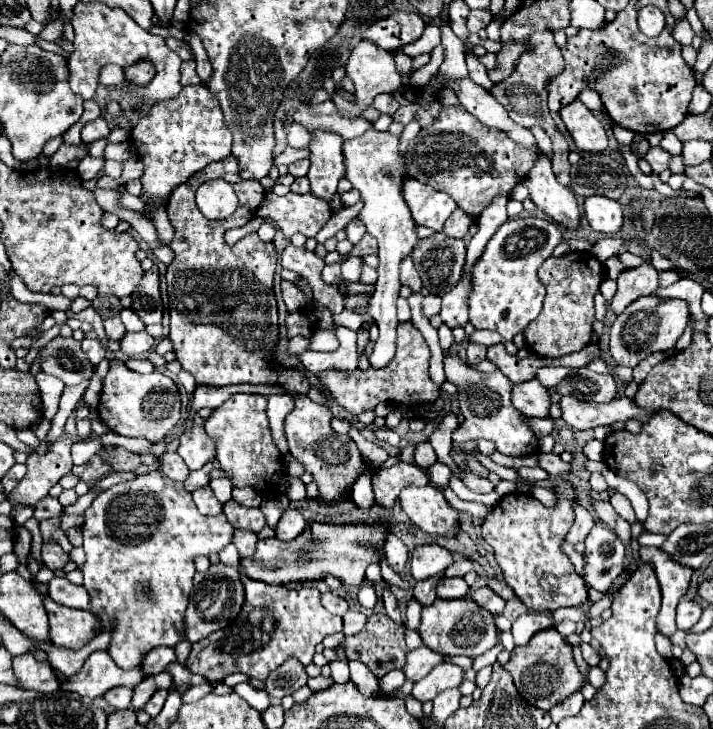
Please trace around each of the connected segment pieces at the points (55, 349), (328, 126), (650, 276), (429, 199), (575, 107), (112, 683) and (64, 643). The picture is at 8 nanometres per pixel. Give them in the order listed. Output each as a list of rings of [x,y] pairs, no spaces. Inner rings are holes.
[[[54,337],[38,349],[38,359],[44,373],[62,379],[66,385],[78,385],[94,375],[94,367],[80,349],[80,343],[72,337]]]
[[[332,101],[316,103],[316,105],[300,105],[294,113],[294,123],[300,123],[310,133],[312,131],[330,131],[340,135],[344,141],[360,137],[368,127],[372,127],[366,119],[344,119]]]
[[[644,263],[636,269],[624,271],[618,279],[618,291],[610,299],[610,313],[620,315],[632,301],[636,301],[642,295],[650,295],[658,287],[658,271],[654,265]]]
[[[412,177],[404,181],[404,199],[412,211],[414,221],[434,231],[442,231],[444,221],[458,207],[450,195],[440,193]]]
[[[574,99],[566,107],[562,107],[560,117],[566,123],[580,151],[588,151],[588,153],[606,151],[608,147],[606,131],[602,123],[596,119],[596,115],[584,103],[580,103],[580,99]]]
[[[94,651],[90,653],[90,657],[84,661],[82,669],[76,675],[62,679],[60,689],[96,699],[102,697],[110,687],[120,687],[120,685],[134,687],[142,679],[144,677],[140,667],[136,671],[120,671],[120,667],[112,663],[112,657],[106,651]]]
[[[44,599],[44,607],[50,621],[50,641],[60,647],[84,647],[98,633],[98,619],[86,609],[72,609]]]

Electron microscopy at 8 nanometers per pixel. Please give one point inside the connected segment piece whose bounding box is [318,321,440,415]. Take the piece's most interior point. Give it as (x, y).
(405, 381)

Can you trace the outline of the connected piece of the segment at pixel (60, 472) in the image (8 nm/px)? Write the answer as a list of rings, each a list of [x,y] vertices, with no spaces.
[[[78,421],[78,437],[62,435],[56,441],[50,443],[50,451],[46,455],[32,453],[28,455],[26,477],[18,483],[18,487],[8,495],[8,501],[12,503],[26,503],[36,505],[40,499],[44,499],[52,485],[56,485],[66,473],[72,471],[74,463],[70,457],[70,447],[90,435],[90,421]]]

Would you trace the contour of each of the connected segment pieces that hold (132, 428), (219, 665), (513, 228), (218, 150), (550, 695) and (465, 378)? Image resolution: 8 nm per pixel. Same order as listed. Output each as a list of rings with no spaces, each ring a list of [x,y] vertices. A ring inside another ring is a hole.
[[[114,359],[110,361],[110,371],[104,377],[98,415],[104,425],[118,435],[162,441],[180,419],[180,393],[170,377],[158,371],[152,371],[150,375],[140,375],[136,371],[130,371],[124,361]]]
[[[242,575],[242,583],[246,601],[240,615],[226,629],[194,643],[186,659],[186,667],[192,673],[202,675],[206,681],[220,683],[236,671],[266,681],[270,671],[280,667],[286,659],[302,655],[302,665],[312,663],[314,647],[322,643],[326,635],[342,631],[342,617],[328,613],[320,605],[320,591],[315,586],[288,589],[284,585],[252,581],[246,575]]]
[[[510,219],[484,247],[478,261],[468,267],[472,291],[468,295],[470,323],[476,329],[492,329],[502,335],[504,341],[512,341],[516,333],[522,333],[530,321],[542,311],[546,287],[538,279],[536,271],[544,259],[548,259],[554,247],[563,241],[560,229],[550,219]]]
[[[204,83],[184,87],[178,97],[152,105],[132,127],[130,141],[138,145],[136,153],[146,165],[146,171],[140,177],[142,191],[156,195],[156,203],[166,201],[180,183],[188,181],[208,163],[228,157],[232,149],[232,133],[224,127],[220,103]]]
[[[546,629],[536,633],[528,645],[514,647],[510,661],[504,665],[506,671],[514,677],[514,685],[518,693],[534,707],[542,711],[550,711],[554,705],[564,701],[568,695],[576,693],[582,687],[582,673],[578,671],[578,665],[572,657],[570,643],[556,631]]]
[[[456,355],[444,357],[444,371],[446,371],[446,379],[458,385],[458,401],[464,417],[452,435],[453,447],[462,451],[462,446],[466,442],[484,437],[484,439],[490,439],[500,453],[510,457],[538,453],[538,437],[526,425],[526,415],[520,413],[510,401],[512,385],[508,377],[500,375],[500,371],[488,373],[488,375],[482,371],[474,371],[466,363],[462,363]]]

